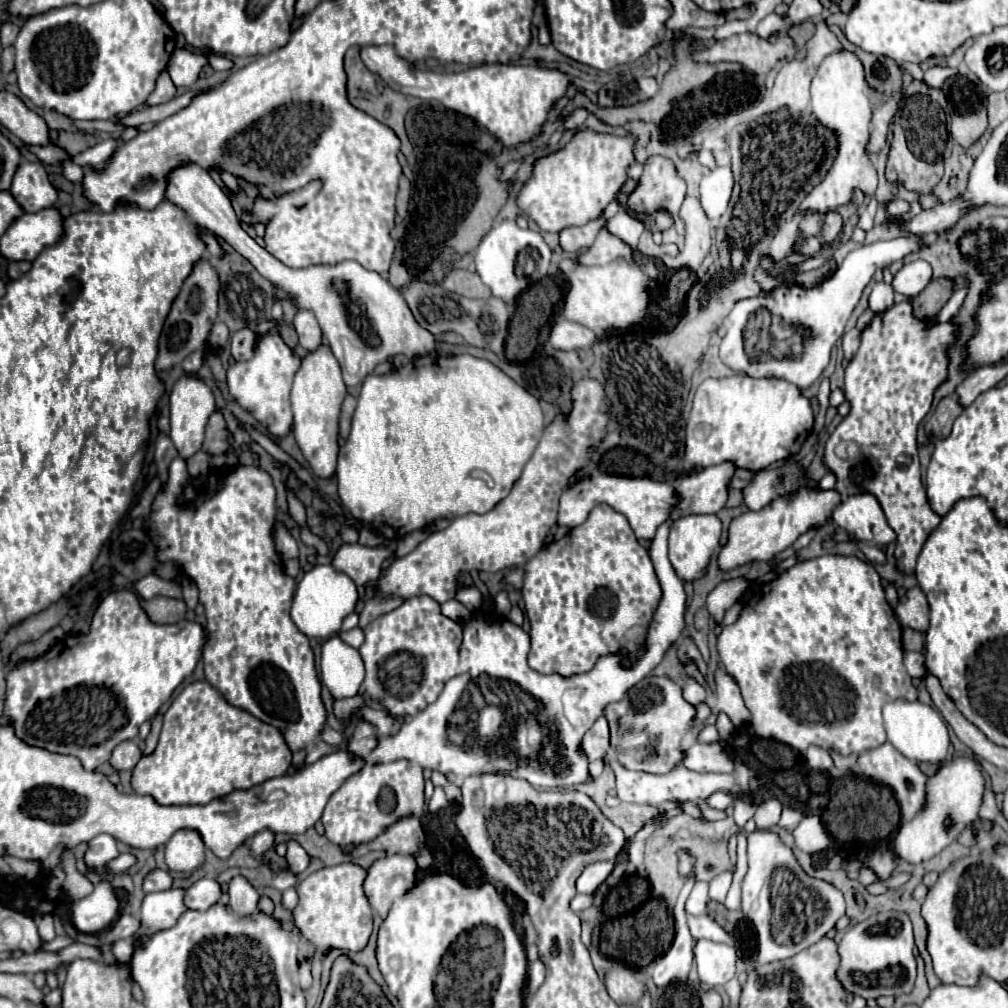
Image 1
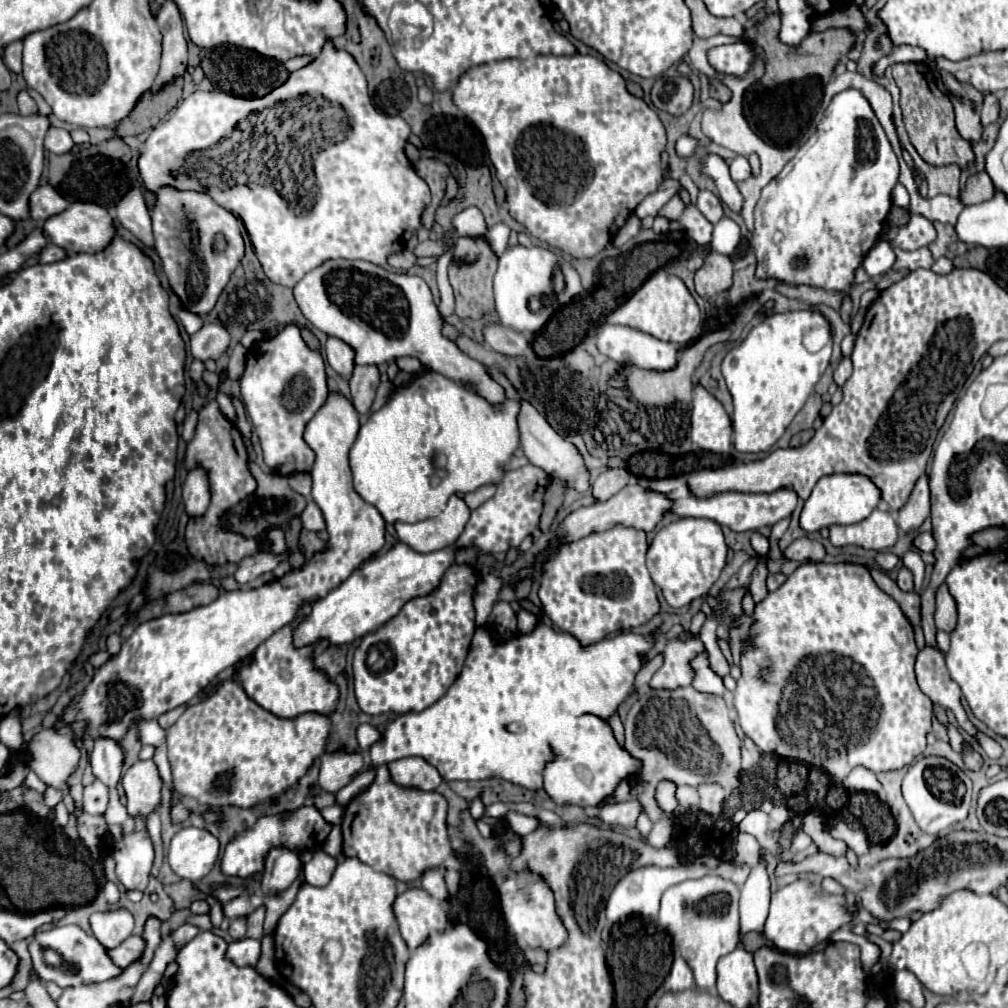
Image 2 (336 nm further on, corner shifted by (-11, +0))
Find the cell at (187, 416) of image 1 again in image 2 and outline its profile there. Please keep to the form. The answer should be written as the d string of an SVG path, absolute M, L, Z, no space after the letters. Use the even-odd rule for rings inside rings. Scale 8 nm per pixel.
M195 466L189 470L185 484L183 484L183 502L189 516L201 516L205 514L211 500L209 482L207 482L207 470L203 466Z

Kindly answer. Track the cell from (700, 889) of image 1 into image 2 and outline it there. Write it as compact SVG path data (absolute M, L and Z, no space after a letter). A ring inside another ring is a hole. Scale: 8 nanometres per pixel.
M707 874L697 880L685 880L677 886L671 886L663 898L661 898L661 910L657 914L657 926L667 930L673 936L675 948L681 950L681 956L687 960L687 964L693 968L695 984L703 990L709 990L715 986L715 964L721 956L733 952L739 944L739 886L735 886L731 880L725 880L715 874Z

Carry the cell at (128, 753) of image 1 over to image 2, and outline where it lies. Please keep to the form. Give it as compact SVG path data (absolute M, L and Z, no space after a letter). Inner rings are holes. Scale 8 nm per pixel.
M137 760L121 780L127 794L127 812L131 816L151 814L161 800L161 778L153 760Z

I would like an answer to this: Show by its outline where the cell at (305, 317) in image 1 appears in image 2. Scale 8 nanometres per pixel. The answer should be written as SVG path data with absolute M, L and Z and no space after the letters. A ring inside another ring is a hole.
M329 336L329 338L327 338L327 344L325 344L325 354L327 354L329 366L331 366L337 374L341 374L343 378L349 378L349 376L351 376L353 366L355 366L355 362L353 362L355 352L353 352L353 348L351 348L349 344L345 344L345 342L339 340L339 338Z

